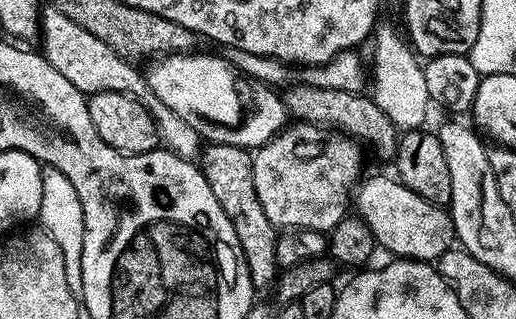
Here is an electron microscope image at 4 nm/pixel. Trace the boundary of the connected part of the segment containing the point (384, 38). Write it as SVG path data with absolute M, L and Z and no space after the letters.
M391 28L376 29L373 43L373 64L371 60L371 95L376 104L393 124L403 132L420 129L427 118L427 112L431 109L431 101L427 94L427 82L422 81L424 69L420 63L407 64L411 57L408 43Z

